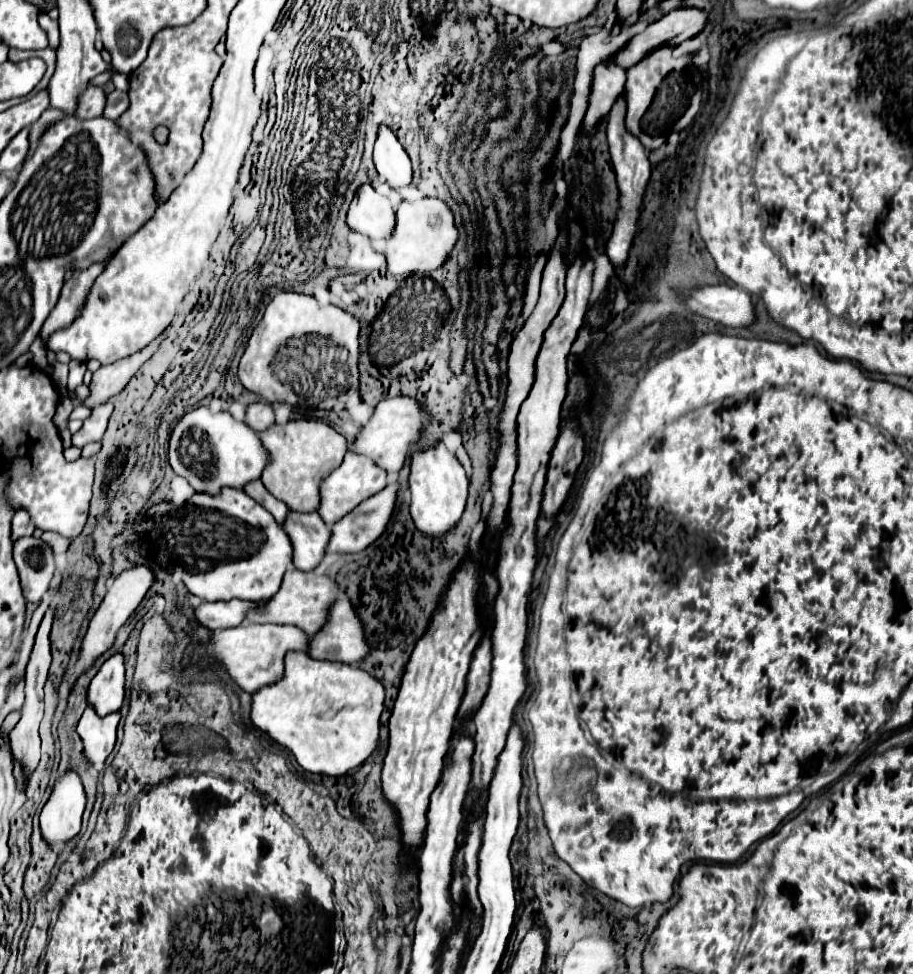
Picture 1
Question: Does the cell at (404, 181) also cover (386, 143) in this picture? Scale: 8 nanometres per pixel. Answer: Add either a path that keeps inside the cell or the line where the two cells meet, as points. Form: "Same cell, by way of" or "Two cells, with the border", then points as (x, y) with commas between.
Same cell, by way of (392, 162)

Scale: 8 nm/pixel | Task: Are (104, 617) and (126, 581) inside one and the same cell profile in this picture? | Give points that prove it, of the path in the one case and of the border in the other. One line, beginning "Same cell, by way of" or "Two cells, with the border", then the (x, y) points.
Same cell, by way of (117, 599)

